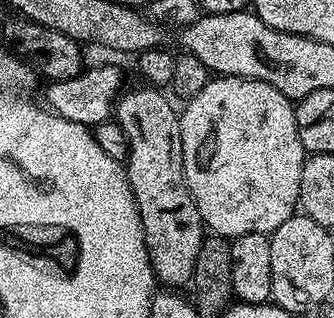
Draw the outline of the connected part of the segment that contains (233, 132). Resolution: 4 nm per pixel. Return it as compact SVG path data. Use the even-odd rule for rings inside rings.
M216 76L180 112L183 170L200 219L213 234L235 239L250 233L269 235L295 215L306 153L298 134L293 101L269 83L241 76Z

